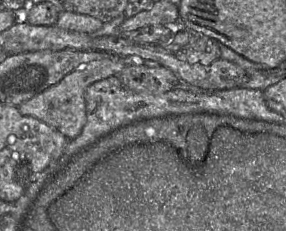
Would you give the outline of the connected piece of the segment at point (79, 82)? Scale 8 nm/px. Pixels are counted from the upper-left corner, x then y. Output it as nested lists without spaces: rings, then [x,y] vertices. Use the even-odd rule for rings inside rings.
[[[112,56],[91,61],[68,73],[57,84],[45,89],[29,100],[22,102],[17,105],[16,108],[21,115],[35,117],[58,130],[67,138],[75,139],[80,135],[86,124],[85,93],[87,88],[97,81],[118,75],[127,64],[133,63],[130,59],[131,58]]]

